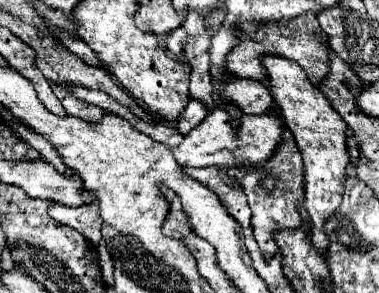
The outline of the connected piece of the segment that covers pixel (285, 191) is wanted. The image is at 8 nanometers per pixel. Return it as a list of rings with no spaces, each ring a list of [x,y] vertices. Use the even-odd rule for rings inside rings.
[[[285,127],[283,131],[283,143],[275,149],[273,157],[259,167],[259,171],[253,171],[245,177],[239,179],[243,185],[243,191],[249,199],[249,207],[253,211],[251,217],[251,225],[255,231],[255,239],[261,247],[261,253],[265,257],[265,261],[271,261],[271,257],[275,257],[279,253],[279,245],[275,245],[275,233],[279,233],[281,229],[301,229],[303,227],[303,219],[299,213],[297,203],[305,201],[305,177],[303,177],[303,161],[301,161],[301,153],[295,145],[295,139],[291,135],[291,131]],[[267,175],[273,175],[277,179],[275,191],[273,193],[265,193],[259,185],[259,181]]]

